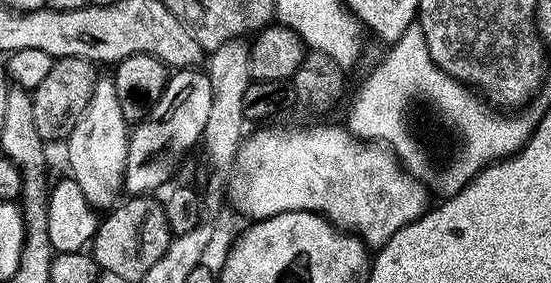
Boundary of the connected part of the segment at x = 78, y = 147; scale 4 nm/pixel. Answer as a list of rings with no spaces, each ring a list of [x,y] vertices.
[[[98,77],[91,100],[67,139],[67,145],[69,145],[68,173],[79,184],[79,188],[83,188],[83,196],[87,196],[87,200],[95,208],[102,208],[101,206],[105,206],[104,208],[112,207],[122,197],[130,131],[131,126],[123,116],[123,108],[119,108],[119,96],[112,77]]]

